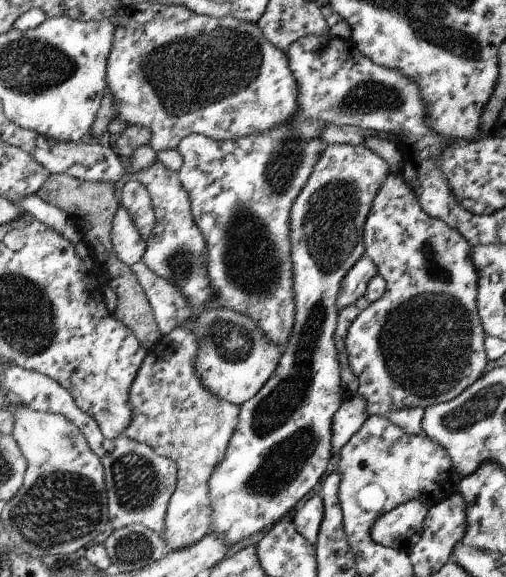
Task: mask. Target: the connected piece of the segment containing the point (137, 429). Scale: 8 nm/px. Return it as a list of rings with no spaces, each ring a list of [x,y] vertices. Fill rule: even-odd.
[[[192,319],[190,325],[185,328],[173,328],[167,335],[160,336],[150,347],[128,389],[128,402],[132,416],[128,426],[125,426],[122,431],[123,436],[135,442],[143,442],[149,450],[176,464],[176,489],[167,505],[165,529],[161,533],[166,552],[193,545],[209,532],[212,509],[208,481],[217,469],[217,465],[224,459],[228,441],[236,431],[239,421],[239,406],[209,393],[194,372],[192,363],[196,358],[198,343],[197,338],[190,331],[193,322]]]

